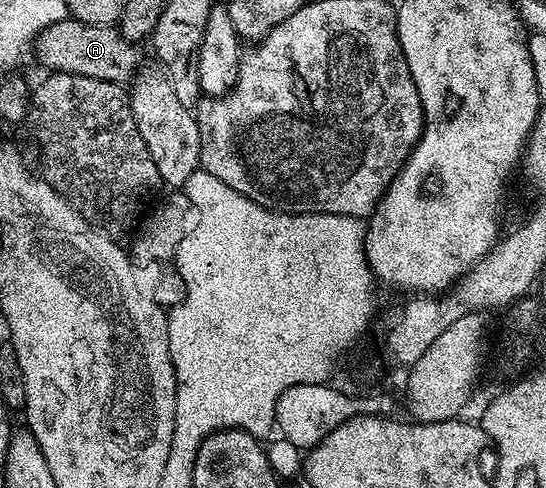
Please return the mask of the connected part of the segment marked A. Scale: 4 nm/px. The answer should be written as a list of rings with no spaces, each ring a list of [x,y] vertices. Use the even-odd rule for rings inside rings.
[[[67,16],[64,21],[47,26],[41,34],[37,35],[37,42],[38,58],[50,72],[92,76],[96,80],[126,84],[133,79],[140,66],[139,47],[129,42],[121,29],[114,26],[84,24]]]

